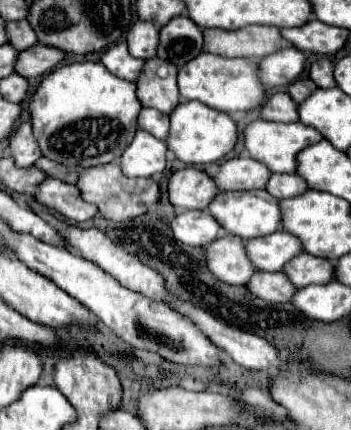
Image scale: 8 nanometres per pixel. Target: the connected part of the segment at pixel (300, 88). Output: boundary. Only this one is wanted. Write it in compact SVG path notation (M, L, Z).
M297 79L295 83L289 85L289 95L295 103L301 103L305 101L313 91L317 89L317 85L311 81L311 79Z

